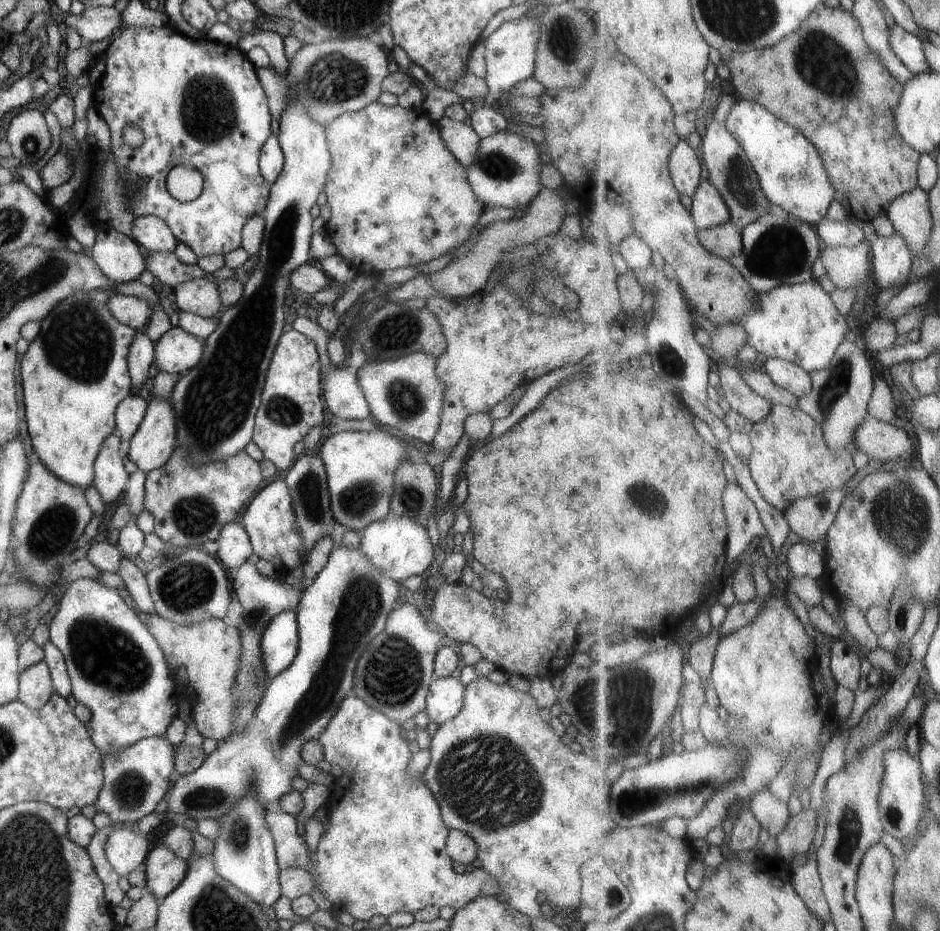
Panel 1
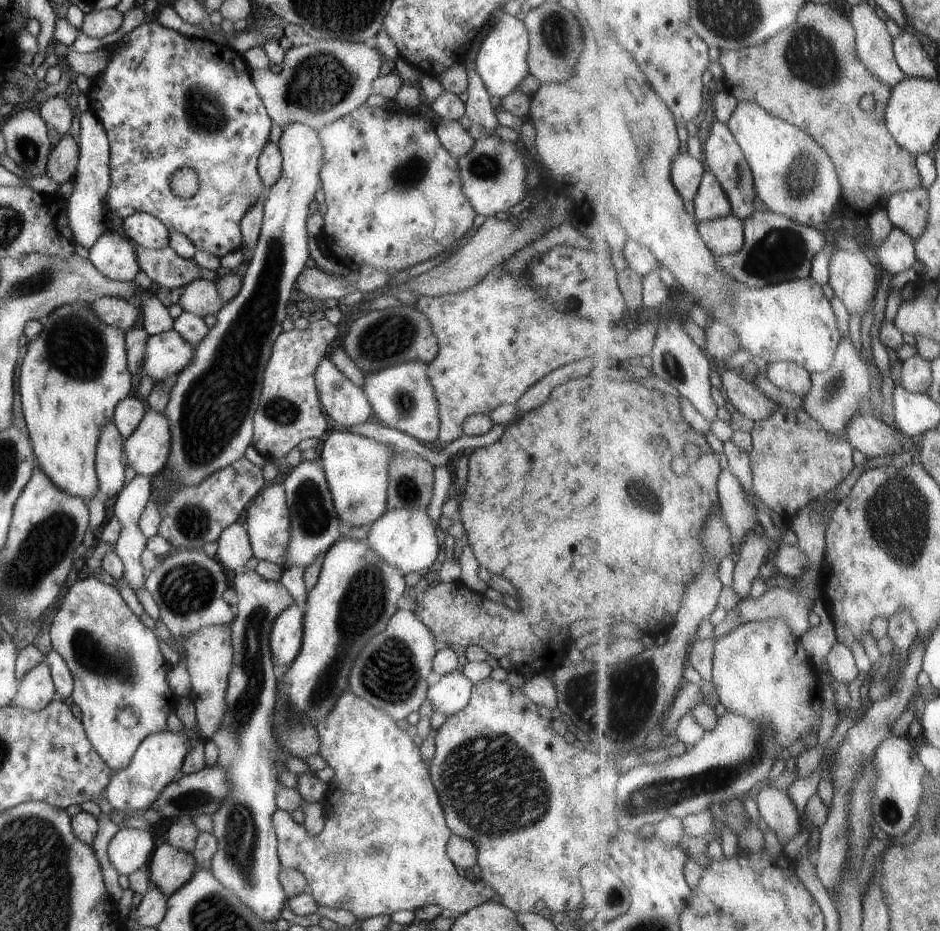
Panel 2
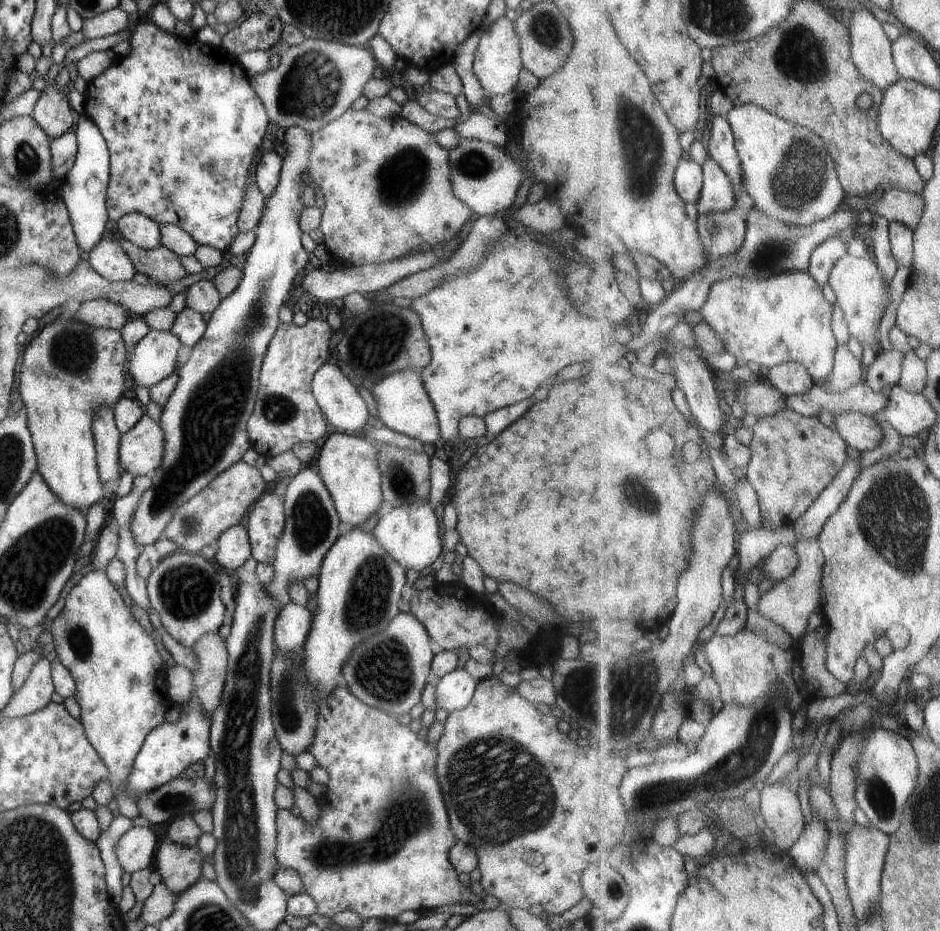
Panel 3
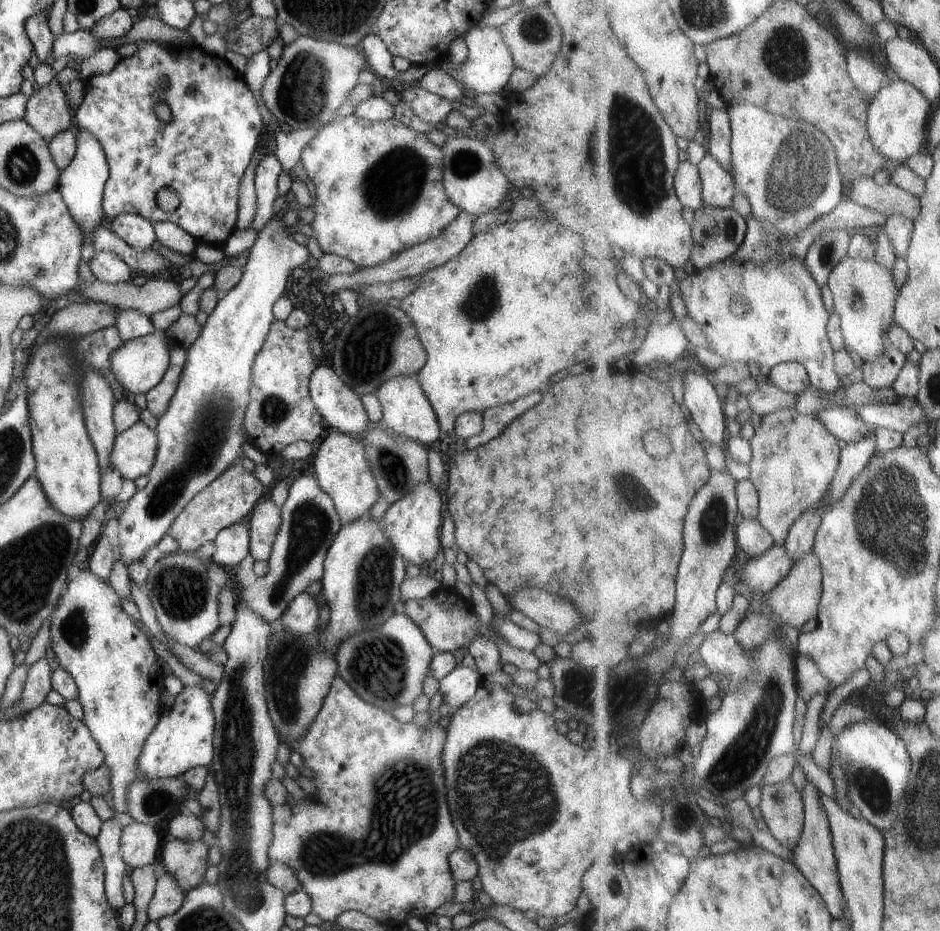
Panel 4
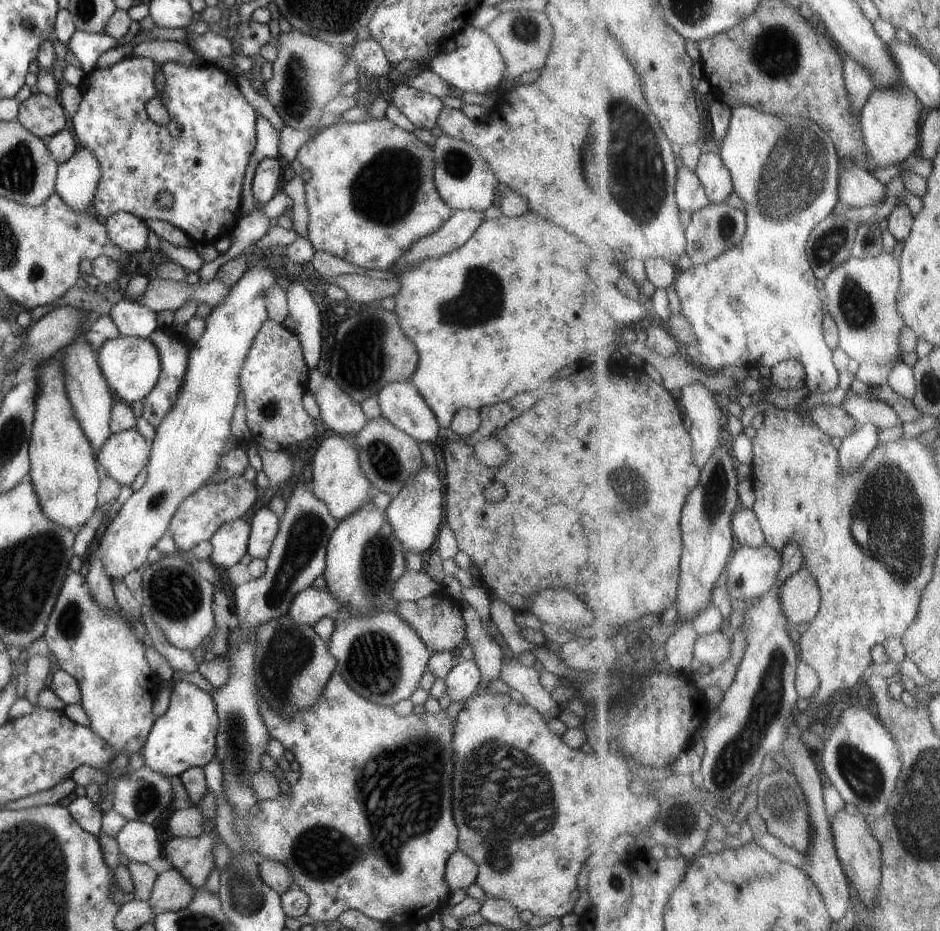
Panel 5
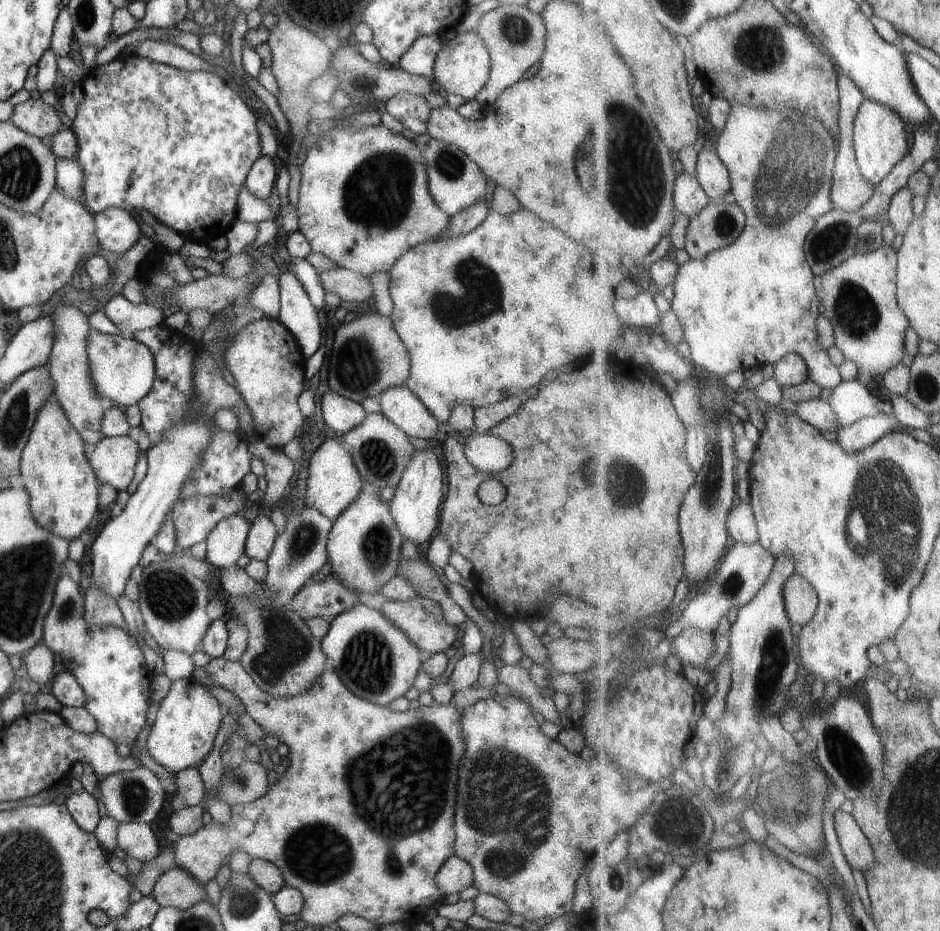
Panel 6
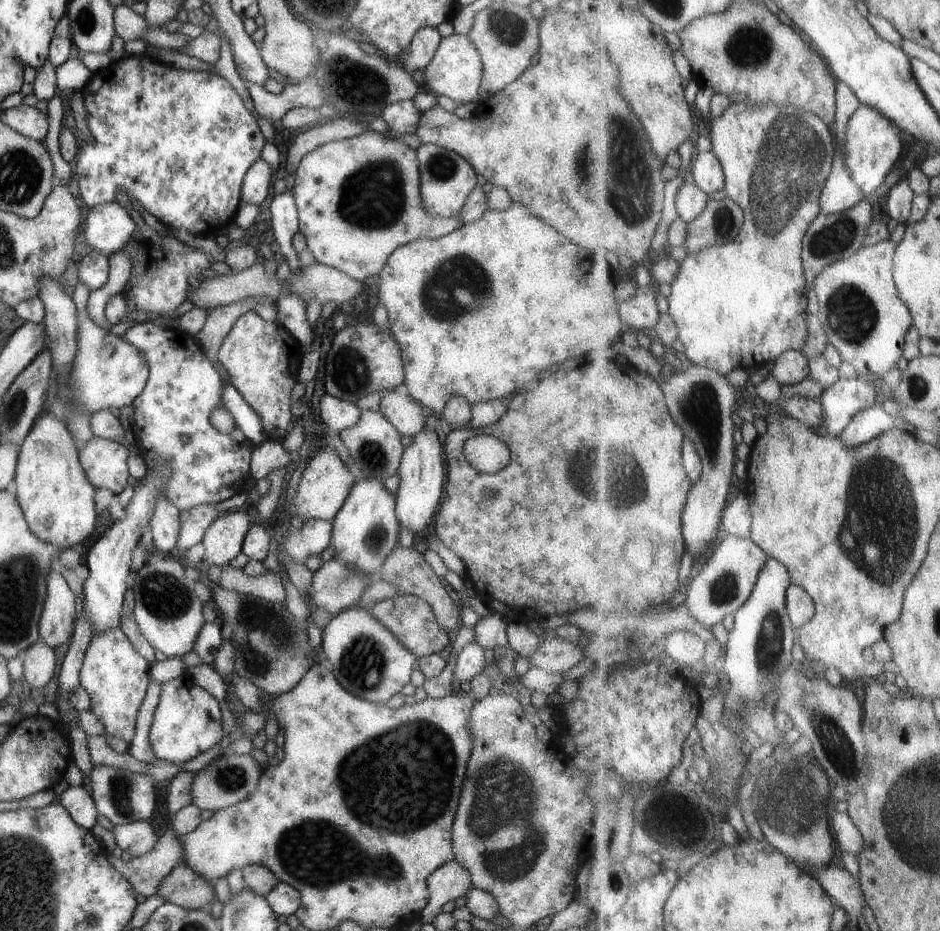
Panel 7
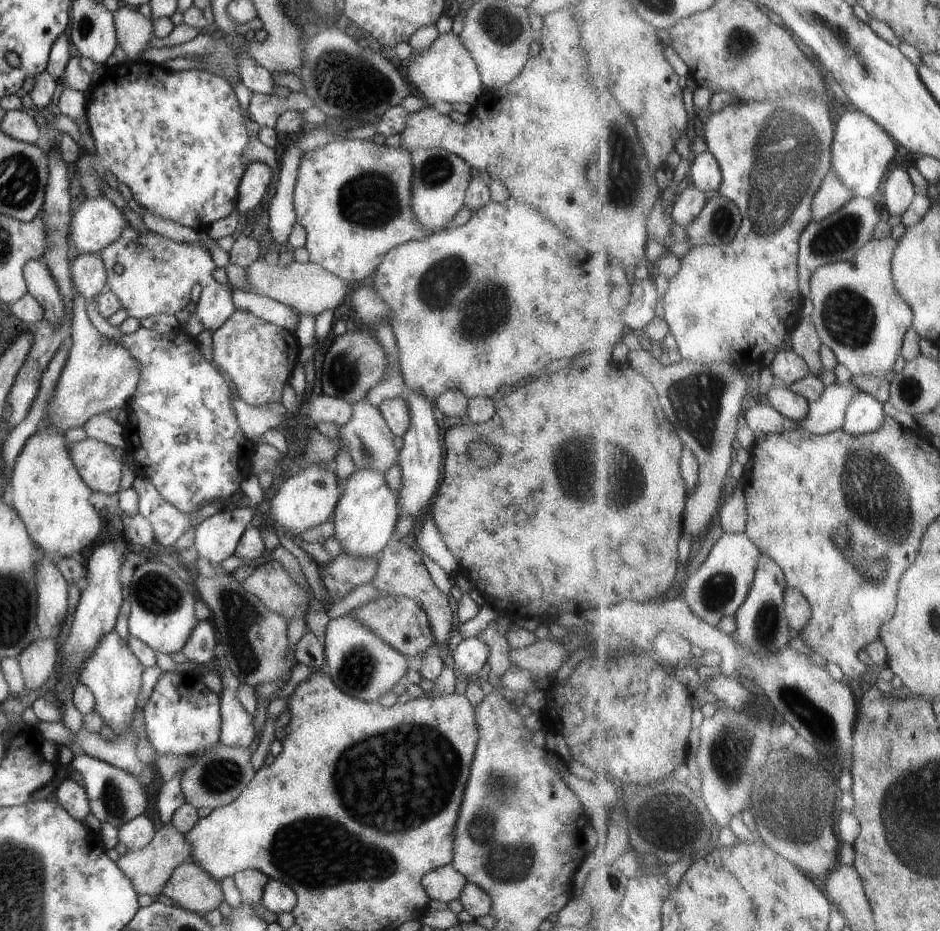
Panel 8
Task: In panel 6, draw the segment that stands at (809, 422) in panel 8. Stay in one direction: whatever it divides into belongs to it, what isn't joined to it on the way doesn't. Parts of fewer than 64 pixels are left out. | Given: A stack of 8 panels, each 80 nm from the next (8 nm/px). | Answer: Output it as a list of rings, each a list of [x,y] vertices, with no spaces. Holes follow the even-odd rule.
[[[859,377],[851,381],[844,381],[833,390],[831,397],[826,400],[830,402],[837,414],[837,420],[839,420],[837,431],[851,427],[861,418],[879,416],[879,414],[895,416],[893,404],[885,402],[877,396],[871,396],[865,385],[865,382],[862,382]]]

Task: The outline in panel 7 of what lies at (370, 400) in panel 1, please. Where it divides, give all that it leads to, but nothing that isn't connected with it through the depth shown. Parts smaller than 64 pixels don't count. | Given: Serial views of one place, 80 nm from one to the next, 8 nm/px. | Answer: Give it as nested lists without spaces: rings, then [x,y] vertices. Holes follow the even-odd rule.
[[[403,389],[386,391],[379,399],[378,411],[400,435],[413,436],[432,423],[431,414]]]

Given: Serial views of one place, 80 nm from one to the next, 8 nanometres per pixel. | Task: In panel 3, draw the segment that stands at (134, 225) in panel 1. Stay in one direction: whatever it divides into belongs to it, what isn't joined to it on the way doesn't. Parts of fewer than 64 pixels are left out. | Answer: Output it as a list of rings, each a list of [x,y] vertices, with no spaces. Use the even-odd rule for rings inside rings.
[[[125,214],[116,221],[116,227],[123,239],[139,249],[151,249],[159,245],[159,225],[143,214]]]

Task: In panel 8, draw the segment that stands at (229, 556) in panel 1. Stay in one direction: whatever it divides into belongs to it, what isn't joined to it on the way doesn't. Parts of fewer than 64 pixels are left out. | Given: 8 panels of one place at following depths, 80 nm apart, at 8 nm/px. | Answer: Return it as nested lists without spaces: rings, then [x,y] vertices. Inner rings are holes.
[[[223,508],[197,524],[192,548],[195,548],[197,557],[208,560],[211,565],[220,564],[234,554],[239,537],[255,521],[252,508]]]

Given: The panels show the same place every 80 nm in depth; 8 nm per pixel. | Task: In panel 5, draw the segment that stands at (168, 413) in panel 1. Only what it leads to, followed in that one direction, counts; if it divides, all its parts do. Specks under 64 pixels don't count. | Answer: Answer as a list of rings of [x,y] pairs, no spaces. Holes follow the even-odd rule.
[[[133,427],[111,434],[94,457],[96,466],[101,466],[117,484],[131,486],[139,470],[146,466],[147,454],[149,444]]]

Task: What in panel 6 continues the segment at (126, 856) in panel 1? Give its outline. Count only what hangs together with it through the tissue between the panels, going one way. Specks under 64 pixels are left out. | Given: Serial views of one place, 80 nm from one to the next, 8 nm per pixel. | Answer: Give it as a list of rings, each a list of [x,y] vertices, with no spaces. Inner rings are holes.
[[[125,822],[117,824],[116,848],[127,856],[140,862],[155,856],[158,850],[157,840],[151,831],[149,823]]]

